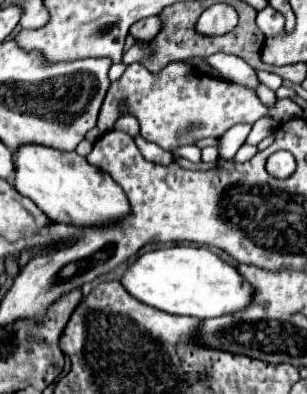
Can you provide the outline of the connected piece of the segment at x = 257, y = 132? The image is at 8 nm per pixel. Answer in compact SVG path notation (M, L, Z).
M270 117L258 119L258 121L254 123L254 127L252 127L248 139L246 139L246 145L258 145L264 137L272 135L272 131L276 129L276 125L278 125L278 123L276 123L274 119L270 119Z

